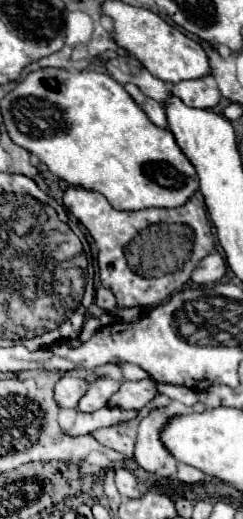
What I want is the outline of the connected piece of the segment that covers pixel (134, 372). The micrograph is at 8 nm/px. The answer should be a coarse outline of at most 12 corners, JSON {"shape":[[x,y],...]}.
{"shape":[[116,362],[126,380],[142,380],[148,374],[134,366]]}

